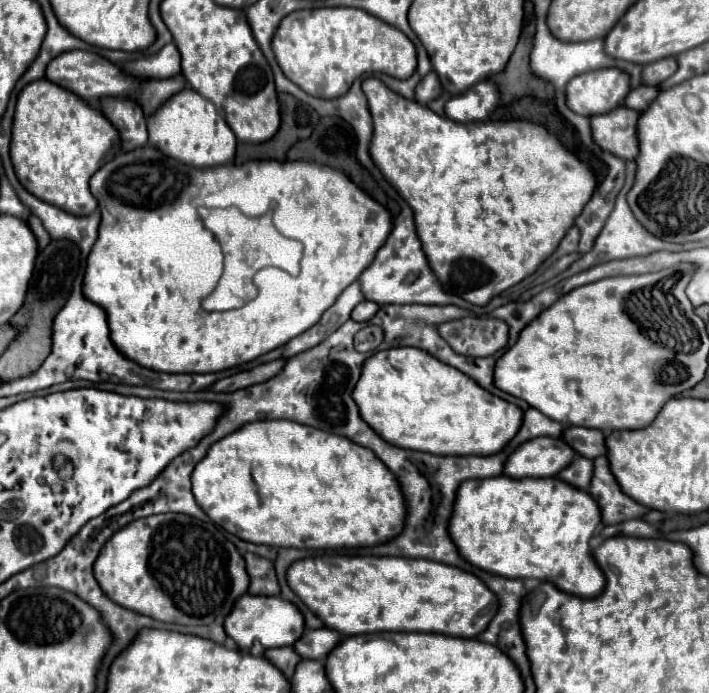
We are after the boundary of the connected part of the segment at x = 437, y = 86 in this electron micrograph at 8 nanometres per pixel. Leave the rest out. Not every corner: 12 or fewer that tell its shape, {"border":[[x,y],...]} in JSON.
{"border":[[431,71],[417,85],[415,99],[423,105],[443,93],[441,81]]}

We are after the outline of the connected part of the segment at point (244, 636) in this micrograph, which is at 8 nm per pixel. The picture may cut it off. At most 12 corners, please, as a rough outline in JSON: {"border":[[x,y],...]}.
{"border":[[245,593],[225,619],[243,651],[293,645],[305,621],[281,597]]}

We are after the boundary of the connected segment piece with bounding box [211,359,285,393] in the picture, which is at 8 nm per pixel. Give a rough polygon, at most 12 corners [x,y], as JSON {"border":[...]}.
{"border":[[275,359],[239,371],[211,385],[211,391],[229,393],[271,379],[285,367]]}

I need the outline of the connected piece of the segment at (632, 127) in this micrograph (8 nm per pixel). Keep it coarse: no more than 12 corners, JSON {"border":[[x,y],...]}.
{"border":[[639,111],[591,117],[595,143],[627,161],[639,155]]}

